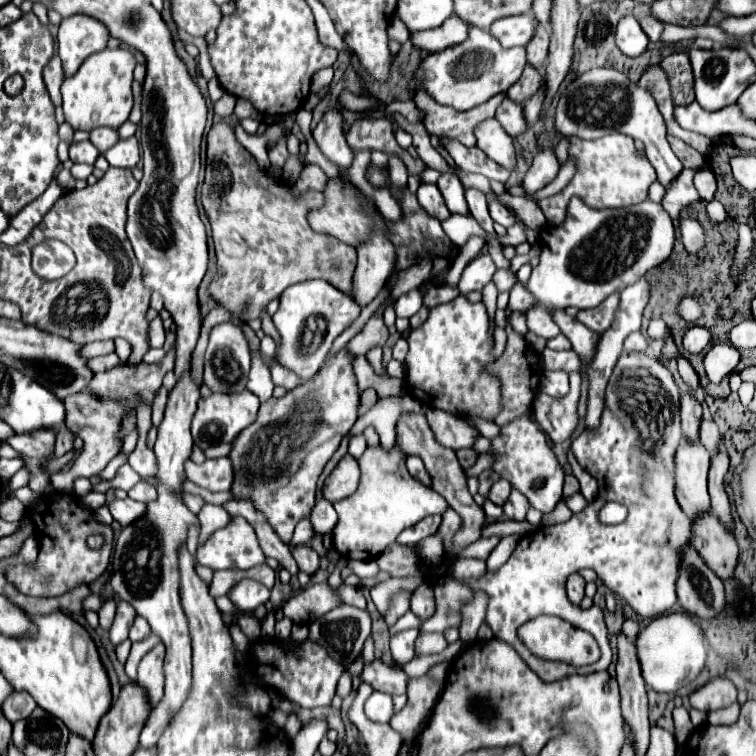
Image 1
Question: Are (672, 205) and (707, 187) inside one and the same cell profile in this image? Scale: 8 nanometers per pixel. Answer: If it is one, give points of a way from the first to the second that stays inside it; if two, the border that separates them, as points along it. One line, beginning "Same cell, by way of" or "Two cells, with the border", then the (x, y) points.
Two cells, with the border (701, 202), (700, 195), (698, 194), (696, 187), (694, 186), (693, 179), (695, 178), (697, 172), (711, 170)

